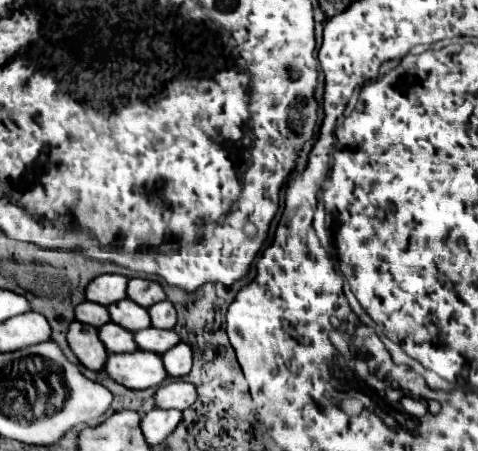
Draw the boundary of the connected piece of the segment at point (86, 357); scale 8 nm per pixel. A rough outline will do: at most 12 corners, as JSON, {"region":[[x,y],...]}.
{"region":[[72,322],[68,344],[90,370],[102,370],[108,350],[98,328]]}

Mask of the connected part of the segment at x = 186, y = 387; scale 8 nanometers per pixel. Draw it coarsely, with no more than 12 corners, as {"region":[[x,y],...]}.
{"region":[[184,380],[156,390],[156,408],[186,410],[196,386]]}

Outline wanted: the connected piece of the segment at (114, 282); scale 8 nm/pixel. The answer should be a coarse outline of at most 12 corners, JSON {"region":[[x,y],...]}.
{"region":[[102,274],[86,288],[86,300],[104,306],[126,298],[124,274]]}

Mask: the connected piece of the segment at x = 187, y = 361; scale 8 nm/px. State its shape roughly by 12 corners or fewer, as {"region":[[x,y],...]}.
{"region":[[176,344],[162,358],[168,376],[192,370],[192,348]]}

